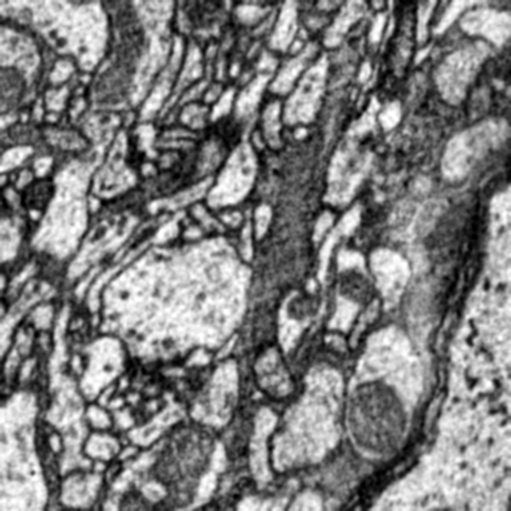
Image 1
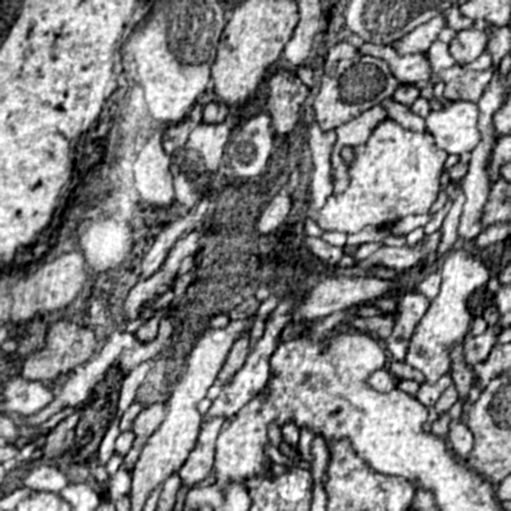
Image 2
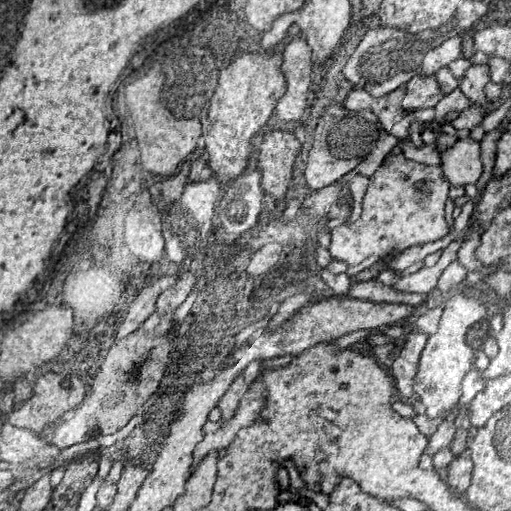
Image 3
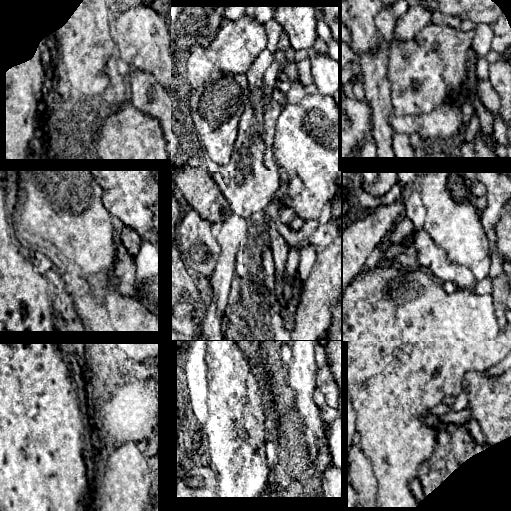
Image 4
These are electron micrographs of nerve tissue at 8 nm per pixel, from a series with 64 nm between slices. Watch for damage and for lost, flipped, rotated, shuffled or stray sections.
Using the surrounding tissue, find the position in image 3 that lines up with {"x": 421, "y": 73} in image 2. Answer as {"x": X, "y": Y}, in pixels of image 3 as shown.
{"x": 427, "y": 103}

